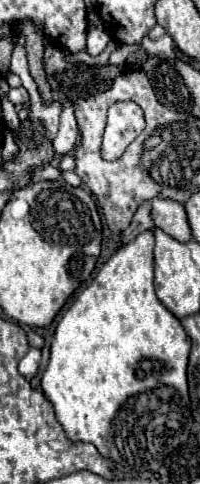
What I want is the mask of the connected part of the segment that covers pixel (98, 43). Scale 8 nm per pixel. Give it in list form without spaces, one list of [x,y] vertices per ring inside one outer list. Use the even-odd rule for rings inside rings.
[[[103,25],[91,27],[91,29],[89,29],[89,35],[87,35],[87,53],[89,53],[91,57],[97,57],[97,55],[107,47],[109,41],[111,41],[109,31],[107,31]]]

